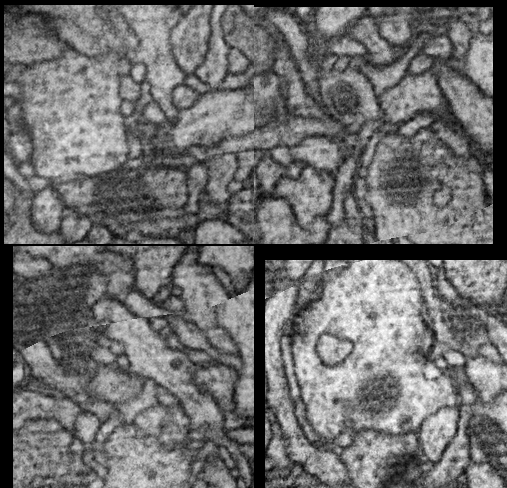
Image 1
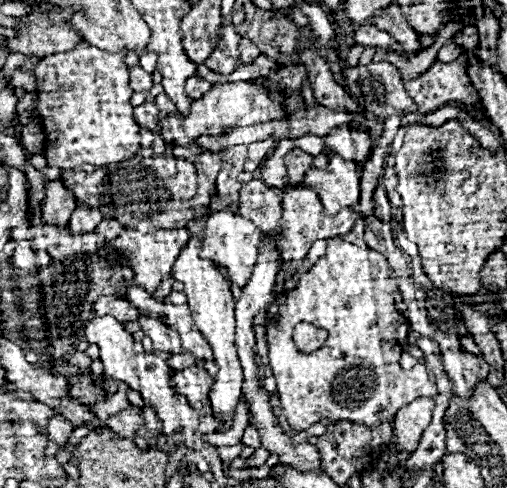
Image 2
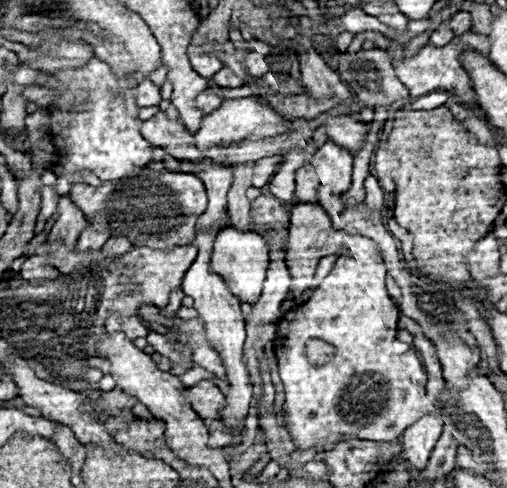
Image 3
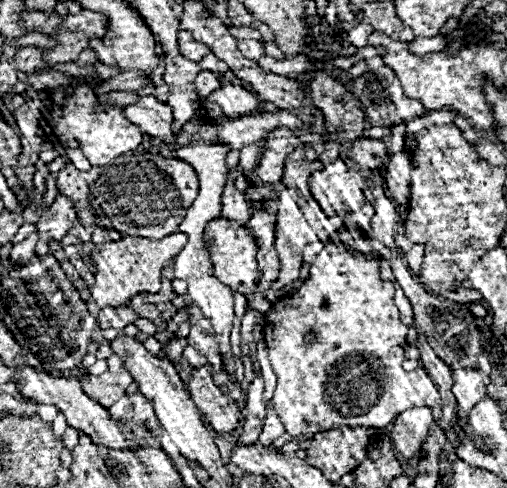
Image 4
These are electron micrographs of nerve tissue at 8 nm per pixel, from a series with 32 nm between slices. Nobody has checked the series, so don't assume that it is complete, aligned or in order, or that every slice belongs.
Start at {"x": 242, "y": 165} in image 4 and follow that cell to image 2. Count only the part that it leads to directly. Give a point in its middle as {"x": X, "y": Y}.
{"x": 259, "y": 151}

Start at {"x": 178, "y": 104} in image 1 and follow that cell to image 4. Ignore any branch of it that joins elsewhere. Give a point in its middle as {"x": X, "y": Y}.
{"x": 206, "y": 83}

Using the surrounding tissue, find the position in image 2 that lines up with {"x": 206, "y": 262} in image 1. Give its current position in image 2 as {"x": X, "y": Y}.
{"x": 207, "y": 256}

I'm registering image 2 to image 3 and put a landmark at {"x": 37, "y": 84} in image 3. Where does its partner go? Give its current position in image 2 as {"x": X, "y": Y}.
{"x": 28, "y": 69}

